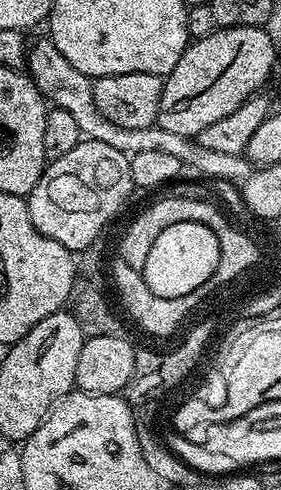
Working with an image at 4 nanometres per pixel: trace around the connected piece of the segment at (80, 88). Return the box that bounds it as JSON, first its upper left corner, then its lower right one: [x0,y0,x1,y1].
[27,36,253,180]

